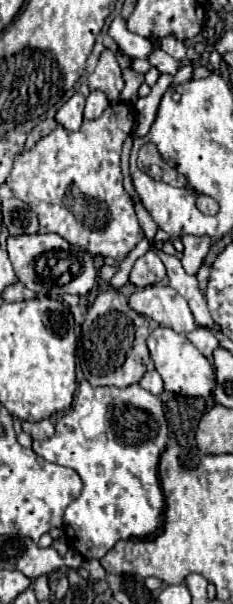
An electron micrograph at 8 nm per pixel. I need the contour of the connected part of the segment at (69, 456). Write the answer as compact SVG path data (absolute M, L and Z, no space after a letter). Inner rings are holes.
M83 382L79 384L75 416L77 416L75 422L69 418L69 412L63 418L59 418L59 422L55 424L55 436L41 442L35 440L33 450L49 462L77 470L77 474L81 476L83 492L77 500L73 500L67 506L63 518L63 530L67 534L69 546L75 548L83 558L101 560L115 546L117 540L147 538L153 536L161 526L165 500L157 480L157 466L159 466L159 456L167 444L167 420L161 400L151 392L143 390L139 384L131 384L127 388L115 388L115 386L93 388L87 382ZM87 422L95 426L93 432L85 428L77 430L77 426L85 426Z

